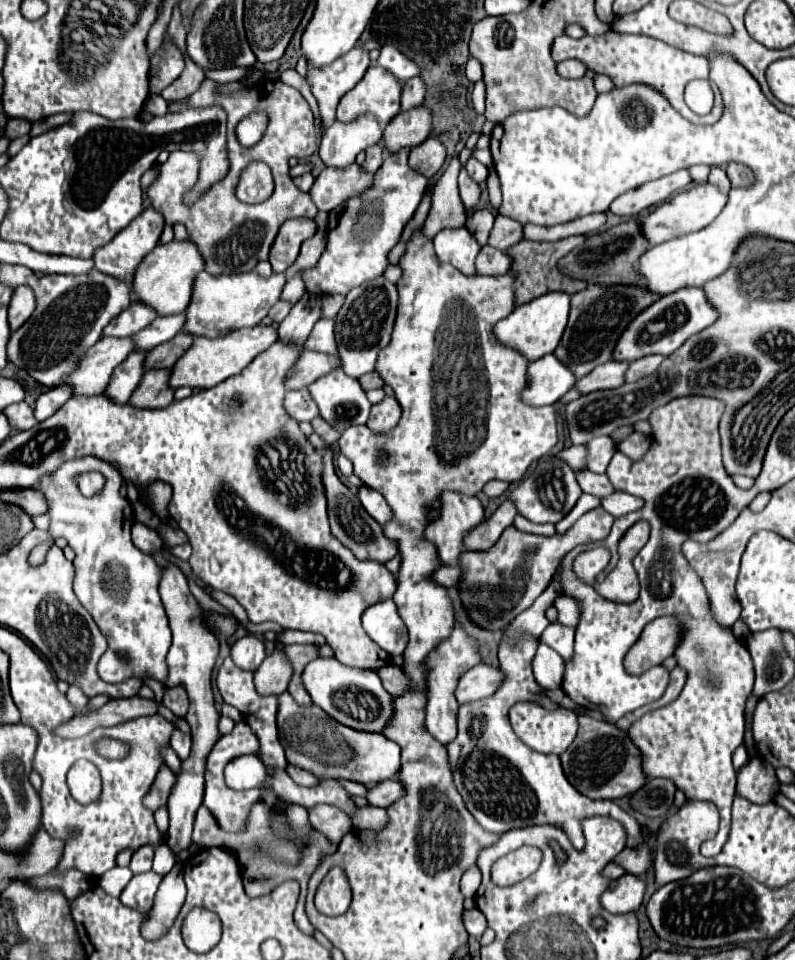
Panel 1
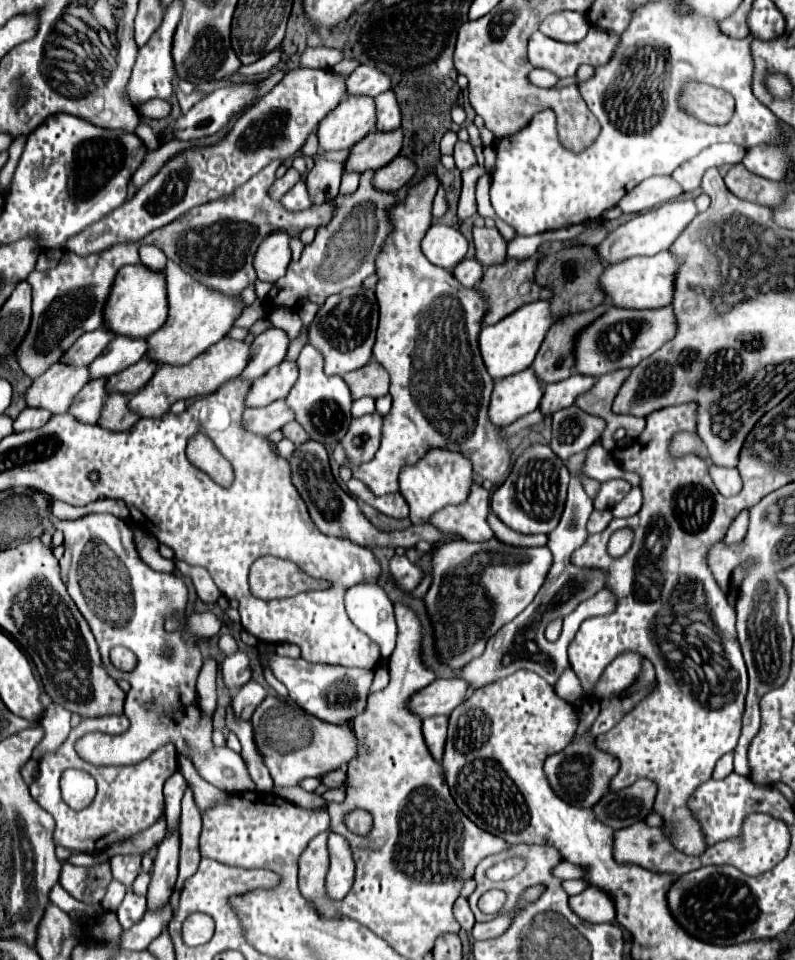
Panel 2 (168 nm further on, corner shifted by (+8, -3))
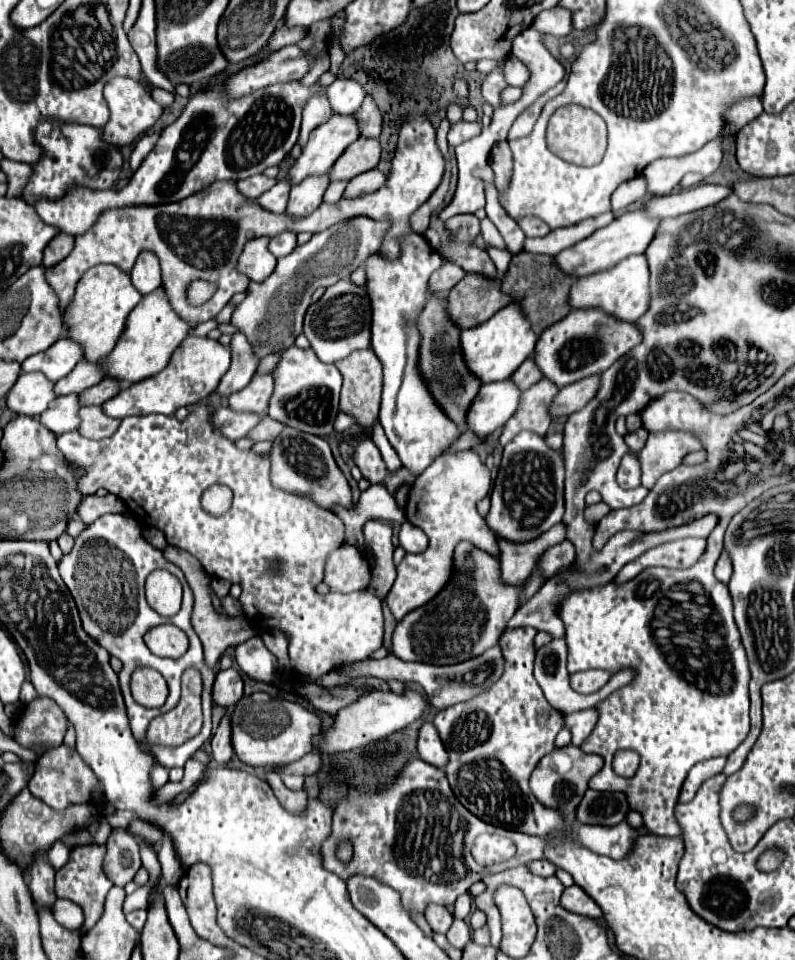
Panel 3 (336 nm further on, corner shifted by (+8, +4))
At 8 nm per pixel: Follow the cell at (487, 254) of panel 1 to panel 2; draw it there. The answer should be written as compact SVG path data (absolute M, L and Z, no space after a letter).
M464 259L460 261L460 265L456 265L452 275L460 281L460 285L476 287L484 275L484 267L476 259Z

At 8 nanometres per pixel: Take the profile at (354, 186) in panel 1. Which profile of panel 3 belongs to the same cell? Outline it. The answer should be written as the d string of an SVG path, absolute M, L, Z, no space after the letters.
M288 178L280 180L274 188L270 188L268 192L264 192L258 200L260 200L260 206L264 206L266 210L270 212L284 212L286 206L288 206L288 196L290 196L290 188L292 188L292 182L288 182Z

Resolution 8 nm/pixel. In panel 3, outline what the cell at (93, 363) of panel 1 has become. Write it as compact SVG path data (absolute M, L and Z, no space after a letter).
M22 372L8 394L8 408L14 414L40 416L54 398L58 398L58 394L54 392L52 380L40 372Z

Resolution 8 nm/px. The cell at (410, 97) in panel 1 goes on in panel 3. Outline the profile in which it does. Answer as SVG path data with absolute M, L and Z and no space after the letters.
M366 96L364 104L356 112L356 118L360 118L360 136L366 138L378 138L382 132L382 114L378 104L372 96Z

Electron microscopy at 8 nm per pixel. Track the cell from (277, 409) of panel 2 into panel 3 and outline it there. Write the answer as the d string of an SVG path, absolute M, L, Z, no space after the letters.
M220 406L216 412L216 428L224 430L224 434L228 434L228 438L240 440L244 438L264 416L268 416L268 412L236 412L230 406Z

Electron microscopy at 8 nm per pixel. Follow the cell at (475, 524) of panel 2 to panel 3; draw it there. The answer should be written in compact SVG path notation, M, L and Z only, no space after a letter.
M472 450L444 454L416 478L408 496L406 516L414 526L424 530L430 544L422 554L406 554L398 564L398 578L386 596L386 604L396 620L402 620L410 610L432 600L432 596L440 592L440 586L448 582L448 574L452 572L452 550L458 542L468 540L498 556L496 538L476 510L476 504L488 496L490 486L490 470Z

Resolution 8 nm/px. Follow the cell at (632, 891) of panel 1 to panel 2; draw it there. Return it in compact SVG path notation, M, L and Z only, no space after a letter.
M586 887L580 895L570 897L570 905L572 911L588 923L612 923L616 915L612 899L594 887Z

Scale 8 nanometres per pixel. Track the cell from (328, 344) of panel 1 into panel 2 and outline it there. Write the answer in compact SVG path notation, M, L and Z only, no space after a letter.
M310 343L304 345L304 349L300 351L296 365L300 375L296 385L290 389L290 395L286 397L286 405L294 411L294 421L298 421L304 427L310 439L320 441L322 445L336 445L346 435L352 421L350 389L342 377L336 377L336 375L328 377L324 373L322 355L316 349L312 349Z

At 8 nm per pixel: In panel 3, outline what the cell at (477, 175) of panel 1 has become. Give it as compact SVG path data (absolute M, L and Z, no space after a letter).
M458 122L458 124L452 126L450 132L448 132L448 144L450 144L452 148L456 148L458 144L462 144L462 142L474 138L476 134L480 134L480 130L482 130L482 128L480 128L478 122Z

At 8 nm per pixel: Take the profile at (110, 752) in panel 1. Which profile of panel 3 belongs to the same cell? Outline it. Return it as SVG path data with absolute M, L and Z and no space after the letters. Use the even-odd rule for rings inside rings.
M104 514L100 516L96 522L88 524L74 540L74 548L62 556L62 560L58 562L58 570L60 576L64 580L64 584L68 586L70 594L74 596L74 602L78 606L84 630L100 644L104 646L110 656L116 656L118 660L122 660L124 668L118 674L120 678L120 688L124 694L124 702L126 702L126 710L128 710L128 718L130 718L130 728L134 732L136 738L144 736L144 730L148 728L148 722L154 716L160 716L168 710L172 710L178 700L180 700L180 684L182 684L182 674L188 668L196 668L202 674L202 682L204 682L204 694L202 694L202 710L204 710L204 724L200 734L186 740L182 746L178 748L160 748L160 762L164 762L170 768L184 768L184 764L194 756L196 750L200 750L200 746L208 740L212 735L212 684L214 684L214 672L208 670L208 666L204 666L204 656L202 656L202 642L196 636L190 616L192 616L192 608L194 608L194 596L192 590L182 574L182 570L178 566L174 566L172 562L168 562L160 550L156 550L152 544L148 544L142 536L142 530L138 526L138 522L134 518L122 516L122 514ZM164 568L168 572L172 572L176 578L180 578L182 586L184 586L184 602L178 614L174 616L162 616L158 614L154 608L150 608L150 604L146 602L146 594L144 594L144 582L148 578L150 572ZM156 624L174 624L180 630L186 632L186 636L190 638L190 648L188 652L178 658L158 658L154 656L148 646L144 644L144 634L156 626ZM138 666L150 666L158 672L162 672L164 680L168 682L170 694L168 700L162 708L150 710L150 708L142 708L138 706L138 702L130 696L130 678L132 672Z

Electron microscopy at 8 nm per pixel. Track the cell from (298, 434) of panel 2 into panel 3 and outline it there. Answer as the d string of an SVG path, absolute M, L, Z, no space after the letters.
M264 418L264 422L260 422L260 426L256 426L256 430L252 430L252 434L248 434L252 440L276 440L282 430L286 428L286 424L276 422L272 418Z

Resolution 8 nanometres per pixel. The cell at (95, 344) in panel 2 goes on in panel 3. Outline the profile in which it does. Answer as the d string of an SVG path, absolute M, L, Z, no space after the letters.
M60 338L48 350L26 358L22 372L44 372L52 382L58 382L72 372L80 358L84 358L84 348L70 338Z

